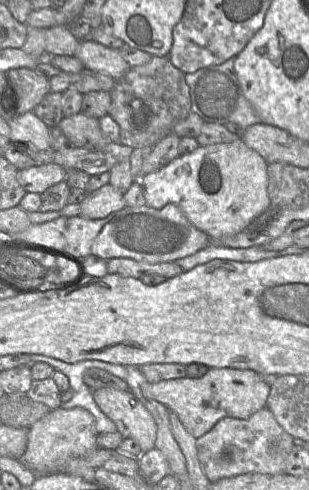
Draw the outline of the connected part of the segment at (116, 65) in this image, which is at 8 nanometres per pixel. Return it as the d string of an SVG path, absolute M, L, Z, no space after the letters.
M89 38L80 41L74 56L84 64L86 69L105 73L115 80L121 78L131 68L120 49L106 47Z

